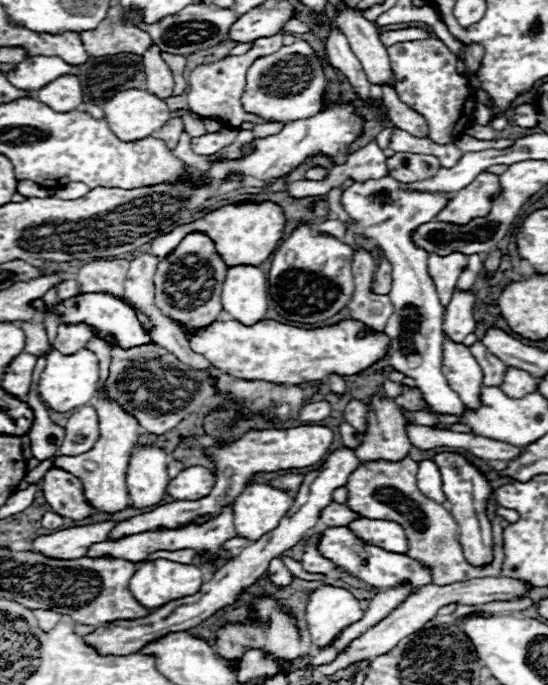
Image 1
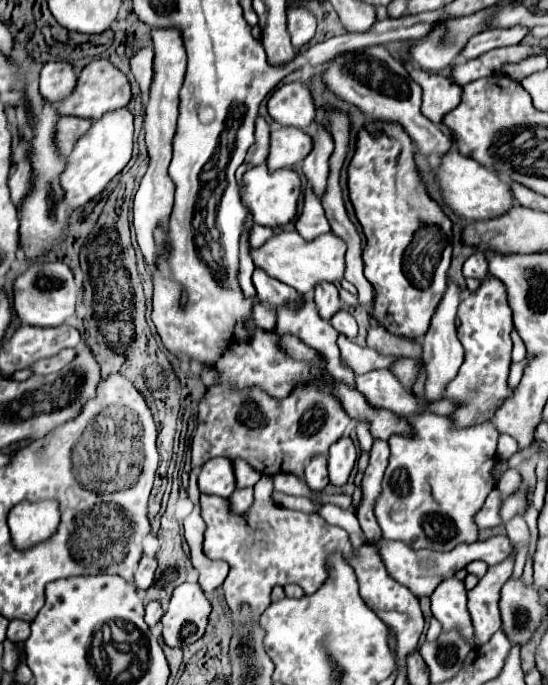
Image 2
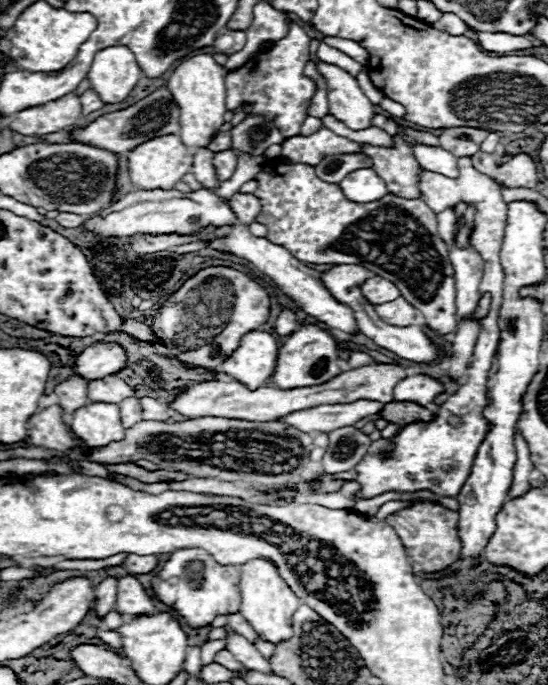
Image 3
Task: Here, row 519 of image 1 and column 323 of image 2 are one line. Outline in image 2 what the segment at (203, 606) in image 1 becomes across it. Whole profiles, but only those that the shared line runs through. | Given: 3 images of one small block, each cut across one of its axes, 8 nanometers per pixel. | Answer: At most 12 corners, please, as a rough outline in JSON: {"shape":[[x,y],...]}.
{"shape":[[328,282],[316,286],[318,314],[330,320],[342,310],[338,288]]}

